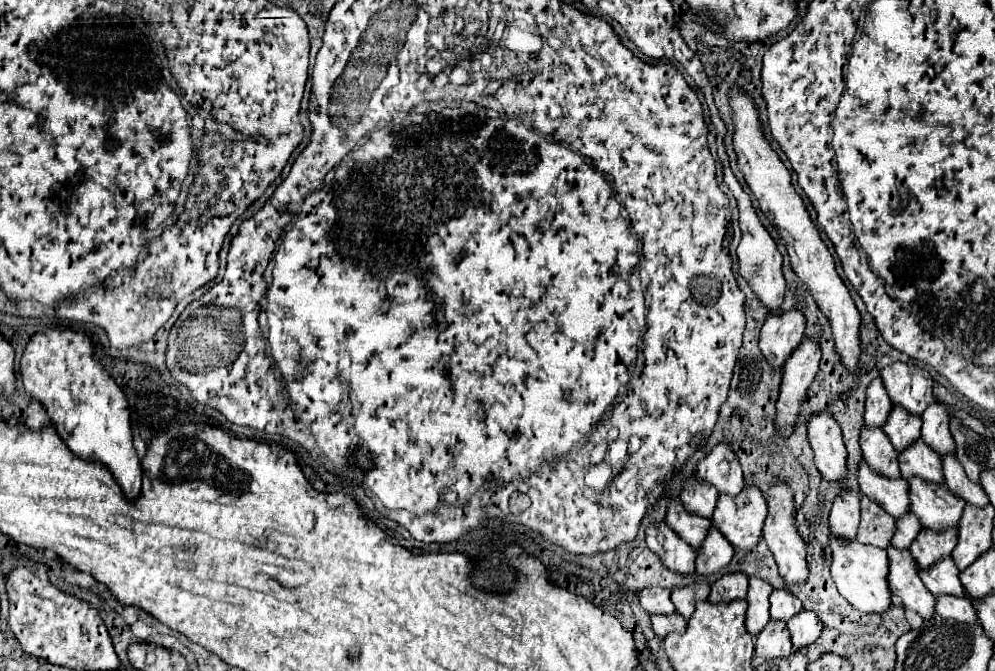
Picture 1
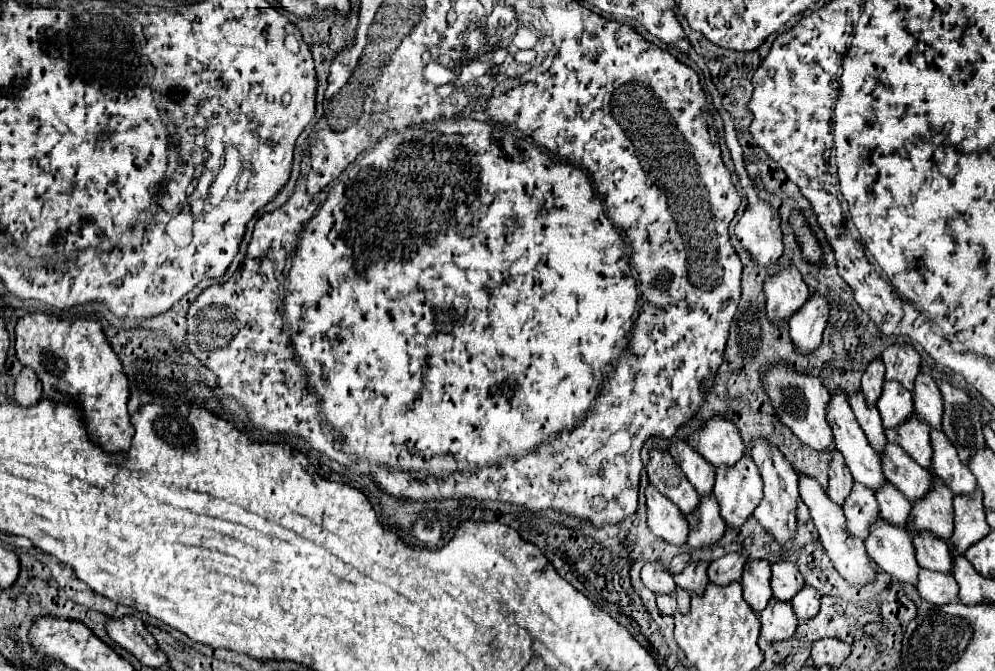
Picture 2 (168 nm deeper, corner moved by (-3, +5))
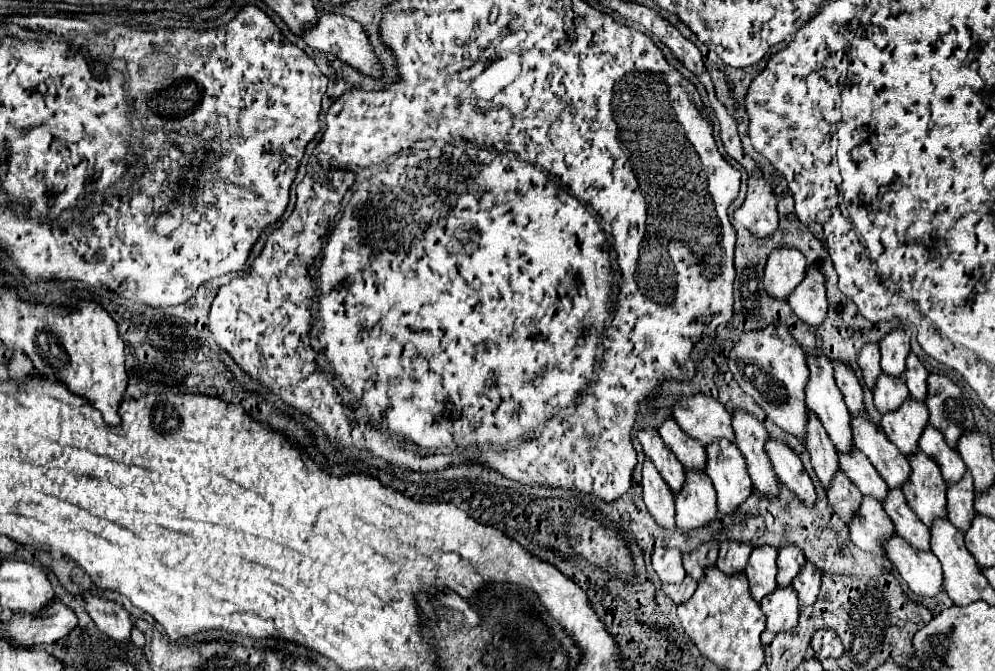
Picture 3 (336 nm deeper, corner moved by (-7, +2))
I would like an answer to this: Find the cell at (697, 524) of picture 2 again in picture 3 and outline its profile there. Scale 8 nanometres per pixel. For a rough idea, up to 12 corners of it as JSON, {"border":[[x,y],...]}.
{"border":[[685,469],[675,495],[679,529],[699,529],[717,515],[705,473]]}

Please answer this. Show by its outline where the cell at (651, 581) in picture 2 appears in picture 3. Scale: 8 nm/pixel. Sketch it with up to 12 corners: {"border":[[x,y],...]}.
{"border":[[655,549],[651,563],[663,583],[685,577],[679,549]]}

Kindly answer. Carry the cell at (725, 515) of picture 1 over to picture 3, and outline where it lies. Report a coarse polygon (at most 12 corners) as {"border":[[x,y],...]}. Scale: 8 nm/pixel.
{"border":[[731,441],[705,449],[705,475],[717,507],[733,513],[753,489]]}

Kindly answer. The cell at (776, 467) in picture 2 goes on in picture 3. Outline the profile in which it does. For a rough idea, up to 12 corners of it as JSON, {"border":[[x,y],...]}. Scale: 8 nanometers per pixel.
{"border":[[733,409],[735,445],[753,487],[777,497],[777,475],[763,447],[767,429],[751,413]]}

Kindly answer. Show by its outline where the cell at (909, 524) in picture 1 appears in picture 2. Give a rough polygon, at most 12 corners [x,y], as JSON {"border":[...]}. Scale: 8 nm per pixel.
{"border":[[893,484],[877,490],[881,518],[907,526],[913,504]]}

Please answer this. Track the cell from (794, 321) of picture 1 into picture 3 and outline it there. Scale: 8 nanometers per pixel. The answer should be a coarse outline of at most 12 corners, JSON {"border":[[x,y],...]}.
{"border":[[787,245],[765,263],[765,291],[787,299],[803,281],[803,253]]}

